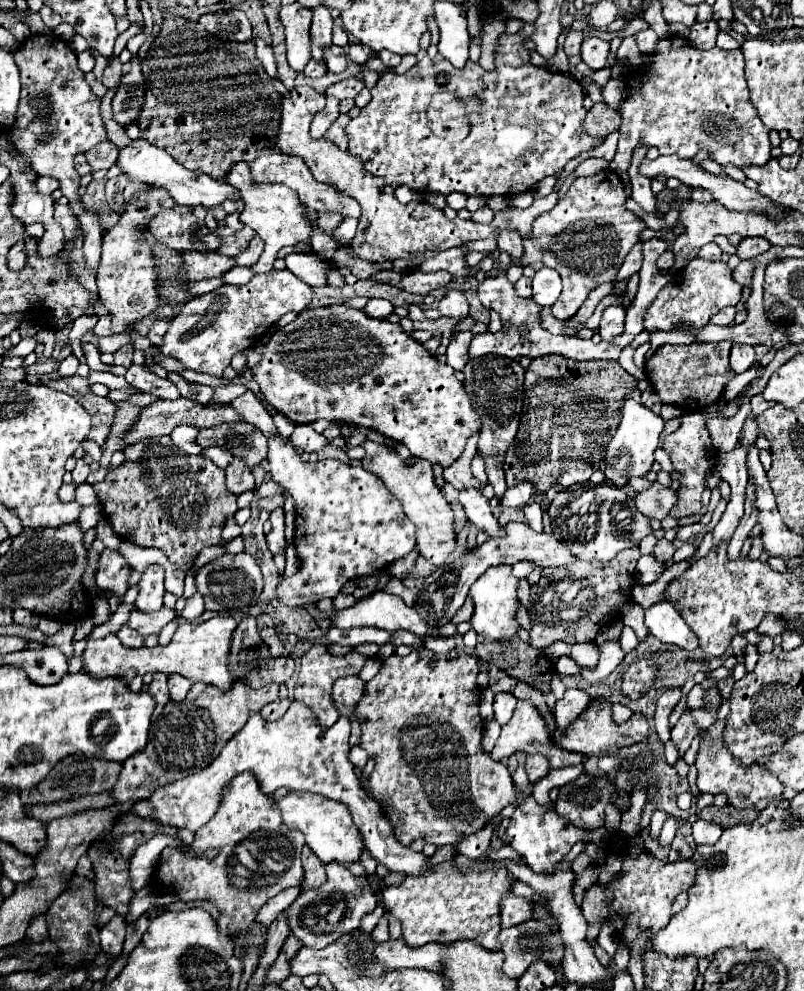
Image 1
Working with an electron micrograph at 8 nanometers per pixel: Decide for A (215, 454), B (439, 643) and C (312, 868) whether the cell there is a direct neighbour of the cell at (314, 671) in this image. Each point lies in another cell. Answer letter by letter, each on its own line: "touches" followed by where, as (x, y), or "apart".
A: apart
B: apart
C: apart

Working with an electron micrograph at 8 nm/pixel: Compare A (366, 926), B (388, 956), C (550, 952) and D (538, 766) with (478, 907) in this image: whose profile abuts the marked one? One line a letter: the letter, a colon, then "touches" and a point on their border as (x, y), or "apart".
A: touches (384, 906)
B: touches (418, 946)
C: touches (498, 940)
D: apart

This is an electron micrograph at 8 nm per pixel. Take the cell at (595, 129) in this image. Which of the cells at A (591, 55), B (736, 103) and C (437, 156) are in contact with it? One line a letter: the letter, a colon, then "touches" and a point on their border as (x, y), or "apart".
A: apart
B: touches (620, 119)
C: touches (585, 129)

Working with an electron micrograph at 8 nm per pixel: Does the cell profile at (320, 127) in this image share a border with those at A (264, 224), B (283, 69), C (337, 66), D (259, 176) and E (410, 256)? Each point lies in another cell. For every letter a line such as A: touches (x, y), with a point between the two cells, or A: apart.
A: apart
B: apart
C: apart
D: apart
E: touches (311, 121)

